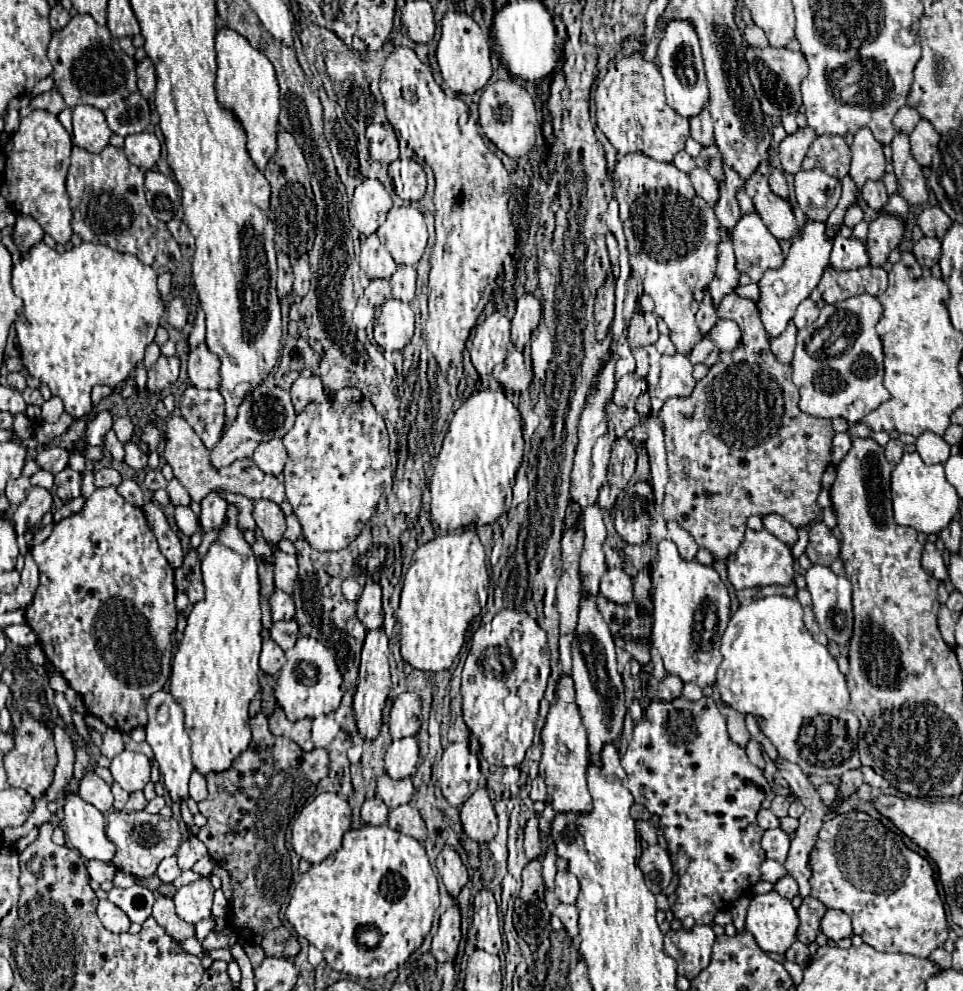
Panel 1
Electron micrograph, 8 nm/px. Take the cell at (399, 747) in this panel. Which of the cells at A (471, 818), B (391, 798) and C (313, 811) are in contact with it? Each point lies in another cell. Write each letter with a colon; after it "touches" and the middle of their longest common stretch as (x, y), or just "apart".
A: apart
B: touches (396, 779)
C: apart

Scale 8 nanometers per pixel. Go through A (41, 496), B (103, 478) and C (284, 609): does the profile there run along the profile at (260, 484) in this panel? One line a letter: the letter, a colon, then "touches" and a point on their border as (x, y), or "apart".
A: apart
B: apart
C: apart

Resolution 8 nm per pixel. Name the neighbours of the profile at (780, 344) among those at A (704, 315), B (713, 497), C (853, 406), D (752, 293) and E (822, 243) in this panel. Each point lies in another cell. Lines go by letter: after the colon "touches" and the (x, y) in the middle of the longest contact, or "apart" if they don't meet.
A: apart
B: touches (775, 356)
C: touches (794, 347)
D: apart
E: touches (783, 332)

